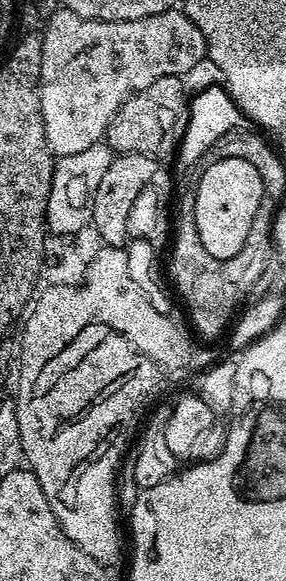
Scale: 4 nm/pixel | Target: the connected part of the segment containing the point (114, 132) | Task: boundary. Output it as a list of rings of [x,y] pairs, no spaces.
[[[164,77],[155,79],[151,87],[143,87],[111,119],[103,138],[104,144],[114,154],[134,153],[164,159],[176,154],[189,122],[190,94],[185,94],[184,80],[181,77]]]

